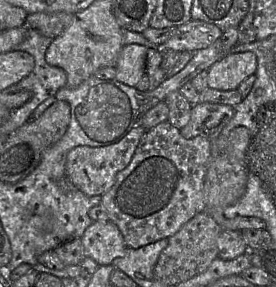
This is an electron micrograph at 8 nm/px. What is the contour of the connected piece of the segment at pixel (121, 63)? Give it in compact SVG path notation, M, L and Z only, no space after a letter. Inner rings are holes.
M139 44L124 45L117 59L115 79L135 87L145 73L148 48Z

